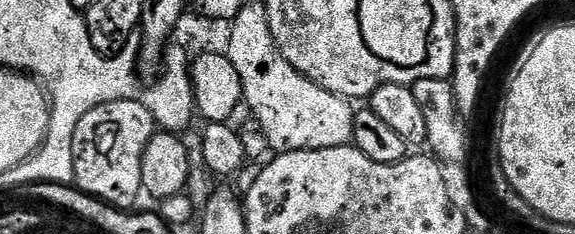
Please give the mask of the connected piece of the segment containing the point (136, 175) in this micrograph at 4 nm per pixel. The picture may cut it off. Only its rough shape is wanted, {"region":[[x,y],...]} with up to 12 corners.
{"region":[[139,99],[90,110],[72,135],[74,184],[113,208],[142,196],[158,131]]}

